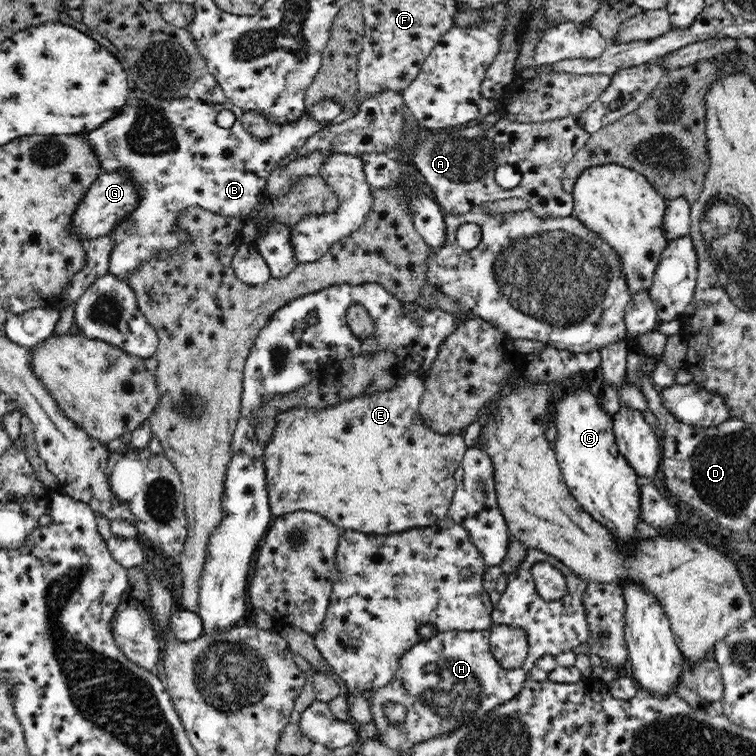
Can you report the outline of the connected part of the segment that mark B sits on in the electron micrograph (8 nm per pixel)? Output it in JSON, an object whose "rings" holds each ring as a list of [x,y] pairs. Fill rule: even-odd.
{"rings":[[[134,90],[130,96],[127,96],[126,104],[120,114],[86,134],[95,149],[100,165],[103,166],[102,172],[126,168],[142,187],[142,200],[139,201],[138,208],[114,232],[108,234],[114,241],[114,250],[110,254],[109,262],[110,274],[117,276],[120,280],[126,280],[128,275],[132,274],[132,270],[136,270],[136,266],[140,266],[140,262],[148,260],[148,254],[156,254],[156,250],[172,250],[172,246],[176,246],[176,242],[180,242],[180,234],[168,234],[168,230],[172,230],[172,218],[176,218],[176,214],[180,214],[180,210],[184,210],[184,206],[192,205],[215,211],[216,214],[254,217],[258,223],[258,237],[254,244],[267,262],[268,268],[271,270],[271,277],[282,278],[295,269],[298,262],[294,260],[293,250],[289,246],[290,227],[275,220],[272,220],[270,224],[263,224],[256,212],[261,209],[261,202],[267,201],[267,180],[272,170],[277,168],[278,161],[290,154],[296,154],[297,150],[300,150],[300,147],[308,140],[309,135],[313,135],[330,123],[314,120],[307,110],[298,121],[292,122],[290,125],[275,127],[274,135],[260,140],[254,138],[243,128],[240,122],[242,114],[243,111],[236,111],[235,106],[229,102],[204,104],[202,100],[190,96],[164,100],[146,94],[144,91]],[[220,110],[234,111],[235,123],[229,129],[218,126],[216,116]]]}

